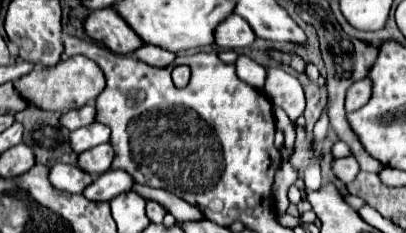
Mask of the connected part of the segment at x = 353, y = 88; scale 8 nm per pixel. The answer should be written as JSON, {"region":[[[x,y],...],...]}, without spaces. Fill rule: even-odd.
{"region":[[[370,79],[356,81],[346,91],[346,111],[356,111],[362,105],[366,105],[368,99],[370,99],[370,95],[372,95],[372,83],[370,83]]]}

